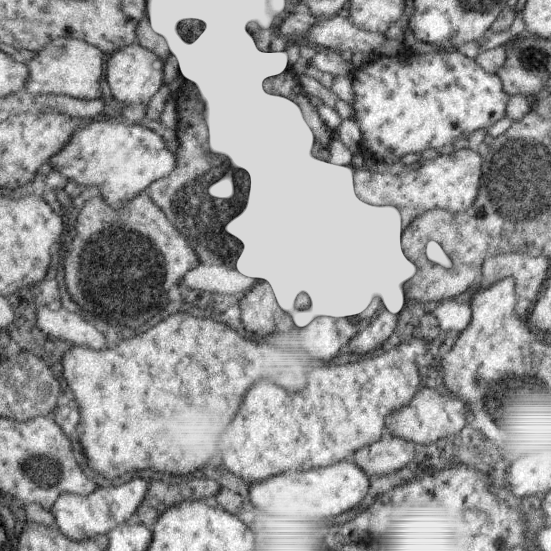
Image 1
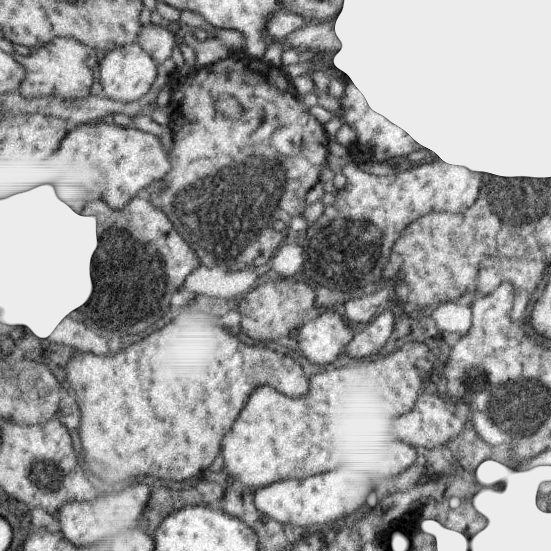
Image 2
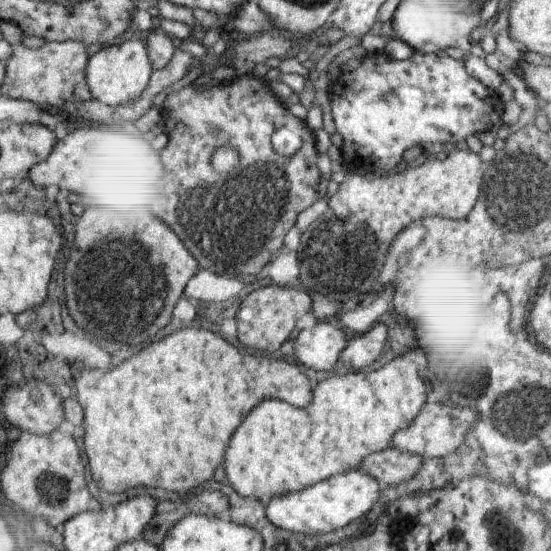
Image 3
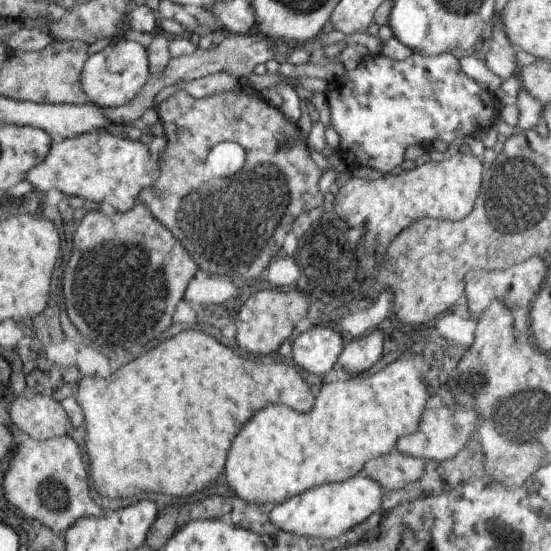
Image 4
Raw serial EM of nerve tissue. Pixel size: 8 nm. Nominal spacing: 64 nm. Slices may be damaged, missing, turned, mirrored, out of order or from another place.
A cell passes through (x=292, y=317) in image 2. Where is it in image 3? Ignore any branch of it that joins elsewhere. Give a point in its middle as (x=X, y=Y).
(x=268, y=317)

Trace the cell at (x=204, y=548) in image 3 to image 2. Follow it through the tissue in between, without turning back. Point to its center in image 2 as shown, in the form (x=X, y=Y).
(x=197, y=550)

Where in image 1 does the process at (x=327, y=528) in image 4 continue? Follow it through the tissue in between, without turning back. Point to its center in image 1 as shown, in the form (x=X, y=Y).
(x=305, y=497)

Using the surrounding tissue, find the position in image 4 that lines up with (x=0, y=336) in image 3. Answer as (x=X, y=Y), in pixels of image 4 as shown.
(x=0, y=336)

